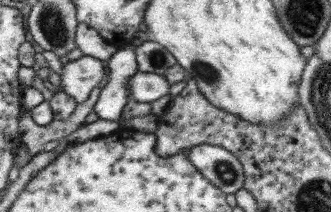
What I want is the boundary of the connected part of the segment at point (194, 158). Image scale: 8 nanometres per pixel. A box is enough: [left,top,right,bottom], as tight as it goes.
[185,144,243,195]

